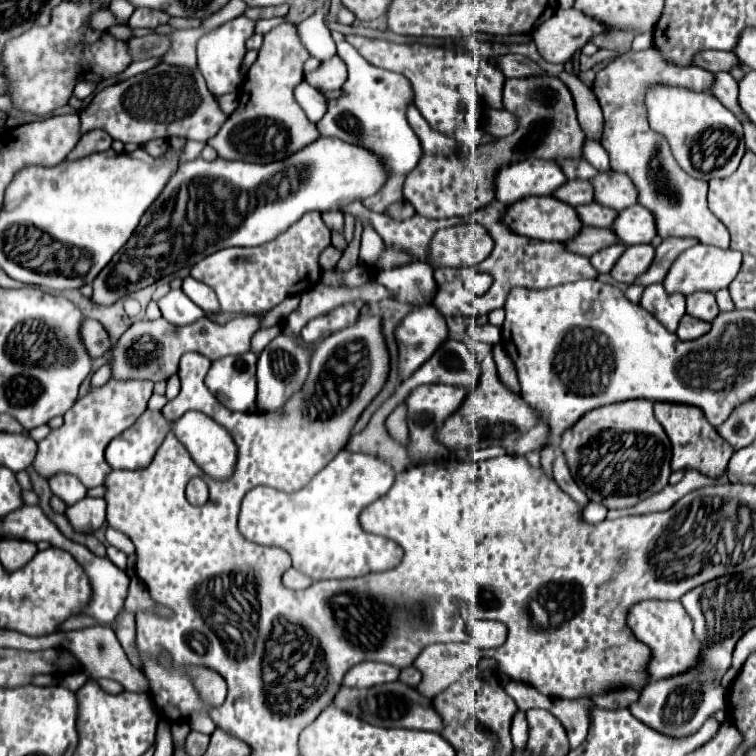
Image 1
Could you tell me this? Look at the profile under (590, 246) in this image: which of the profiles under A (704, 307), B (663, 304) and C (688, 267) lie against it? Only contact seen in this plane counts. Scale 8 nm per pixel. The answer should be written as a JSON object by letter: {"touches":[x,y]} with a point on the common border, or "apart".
{"A":"apart","B":"apart","C":"apart"}

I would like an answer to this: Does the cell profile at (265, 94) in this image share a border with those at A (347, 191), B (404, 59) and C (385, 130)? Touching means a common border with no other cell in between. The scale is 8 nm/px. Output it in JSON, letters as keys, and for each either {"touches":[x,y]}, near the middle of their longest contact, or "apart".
{"A":{"touches":[268,162]},"B":"apart","C":{"touches":[318,129]}}

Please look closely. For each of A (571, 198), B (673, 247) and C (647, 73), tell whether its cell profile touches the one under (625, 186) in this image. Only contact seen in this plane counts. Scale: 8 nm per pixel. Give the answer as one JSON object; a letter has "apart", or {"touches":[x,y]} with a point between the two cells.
{"A":{"touches":[594,190]},"B":"apart","C":{"touches":[631,180]}}

